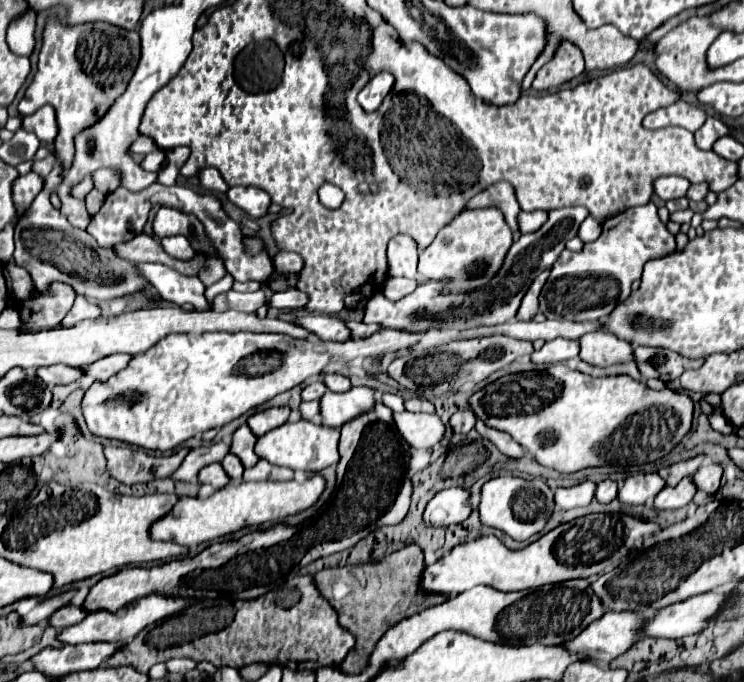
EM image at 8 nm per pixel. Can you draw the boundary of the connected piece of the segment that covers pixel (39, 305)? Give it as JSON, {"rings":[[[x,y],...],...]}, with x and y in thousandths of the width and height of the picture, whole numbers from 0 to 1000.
{"rings":[[[71,416],[69,431],[52,431],[47,440],[34,440],[28,449],[42,455],[42,475],[31,475],[31,481],[42,481],[44,487],[52,481],[71,481],[79,478],[85,463],[98,449],[101,431],[85,416]]]}

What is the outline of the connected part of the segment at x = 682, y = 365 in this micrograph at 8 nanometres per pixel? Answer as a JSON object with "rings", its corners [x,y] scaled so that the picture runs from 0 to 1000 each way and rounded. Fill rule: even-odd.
{"rings":[[[859,507],[853,510],[853,531],[864,554],[886,554],[886,557],[910,557],[921,543],[940,540],[945,534],[945,525],[926,528],[905,513],[897,510],[870,510]]]}

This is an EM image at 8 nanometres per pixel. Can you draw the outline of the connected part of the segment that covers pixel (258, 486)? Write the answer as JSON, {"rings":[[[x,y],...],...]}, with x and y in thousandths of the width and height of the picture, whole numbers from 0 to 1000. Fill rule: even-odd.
{"rings":[[[423,695],[405,710],[397,704],[305,710],[281,730],[243,730],[241,739],[235,739],[235,745],[219,762],[208,765],[203,789],[227,792],[262,804],[270,795],[286,795],[335,771],[351,771],[356,765],[375,765],[386,757],[397,757],[418,745],[431,730],[434,718],[437,718],[437,701],[431,695]]]}

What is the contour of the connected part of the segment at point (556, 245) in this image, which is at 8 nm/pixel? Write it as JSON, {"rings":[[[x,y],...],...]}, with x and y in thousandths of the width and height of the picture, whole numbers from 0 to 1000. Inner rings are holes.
{"rings":[[[767,302],[757,308],[741,308],[735,328],[722,340],[703,343],[684,364],[676,390],[671,399],[647,422],[636,428],[598,428],[593,413],[571,413],[558,422],[555,431],[544,434],[536,443],[520,440],[515,431],[501,434],[499,446],[491,452],[491,475],[509,475],[512,484],[544,484],[544,487],[571,487],[571,484],[628,484],[641,478],[665,478],[679,475],[695,460],[700,437],[708,422],[730,396],[738,396],[741,387],[759,367],[759,355],[776,346],[781,326],[792,317],[792,308],[784,302]]]}

